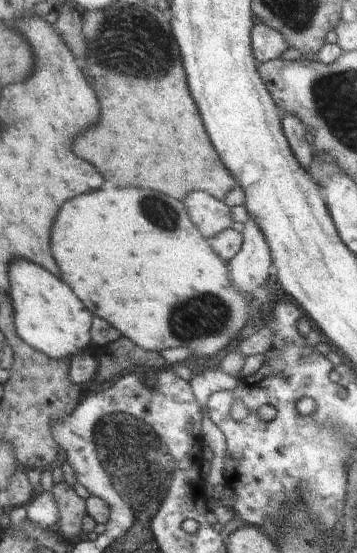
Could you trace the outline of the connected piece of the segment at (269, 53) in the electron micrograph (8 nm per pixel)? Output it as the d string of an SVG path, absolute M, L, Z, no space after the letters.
M264 23L255 24L252 27L252 52L257 63L279 59L290 46L284 40L284 34L268 28Z

